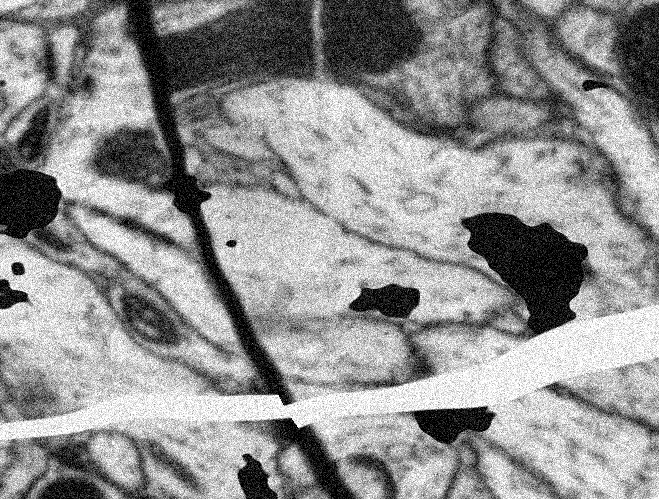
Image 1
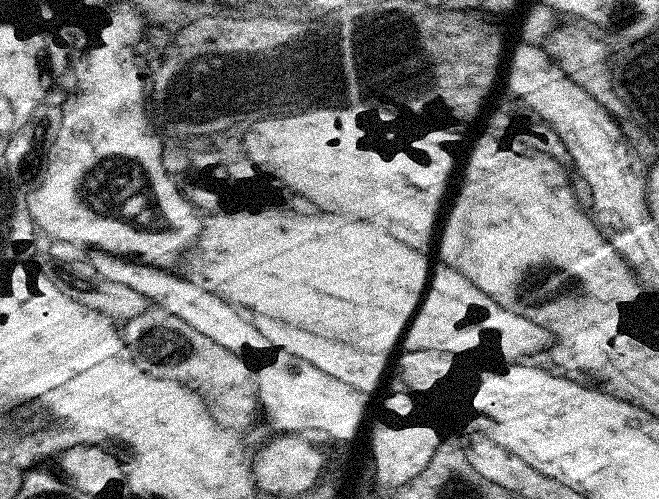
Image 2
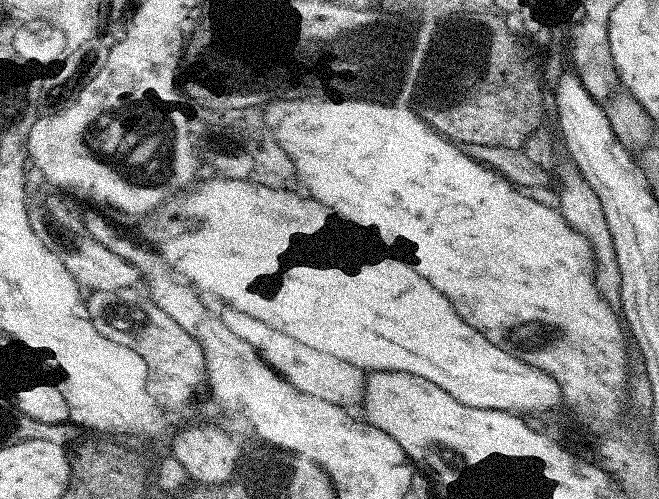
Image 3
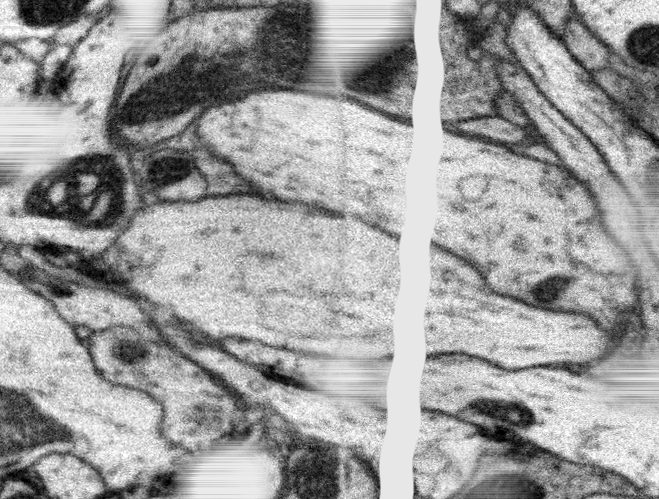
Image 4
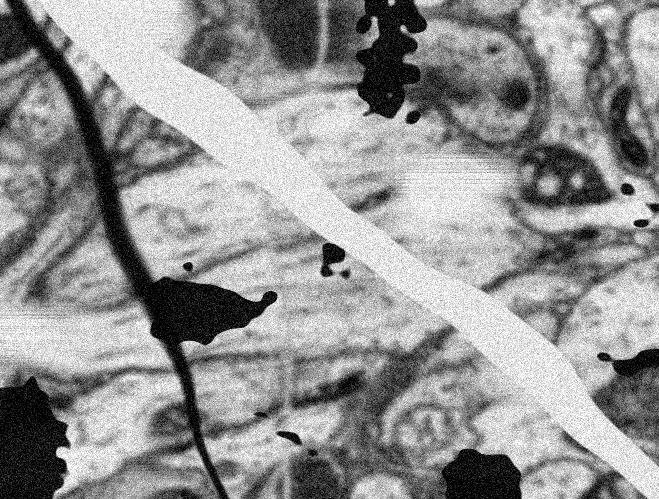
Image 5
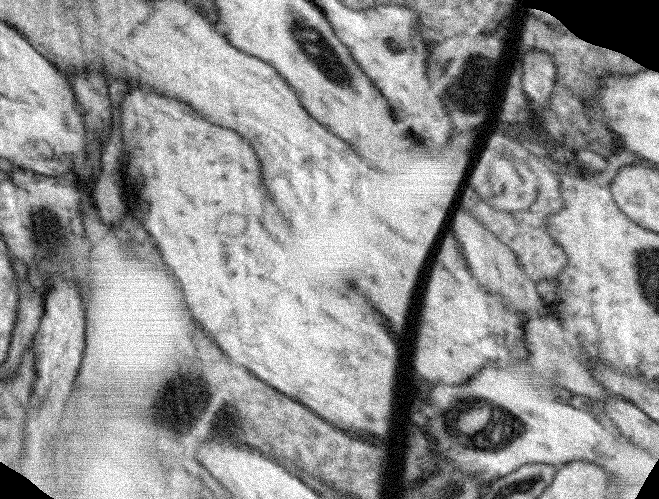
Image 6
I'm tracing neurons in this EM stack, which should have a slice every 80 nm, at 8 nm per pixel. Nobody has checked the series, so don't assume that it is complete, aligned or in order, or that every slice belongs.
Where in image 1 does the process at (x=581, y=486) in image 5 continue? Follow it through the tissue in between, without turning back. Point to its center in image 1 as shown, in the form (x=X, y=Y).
(x=111, y=456)

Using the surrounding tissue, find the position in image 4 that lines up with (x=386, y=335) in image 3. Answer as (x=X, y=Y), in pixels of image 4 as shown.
(x=437, y=327)

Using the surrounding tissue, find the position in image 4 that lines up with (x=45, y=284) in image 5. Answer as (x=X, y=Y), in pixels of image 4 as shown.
(x=616, y=280)

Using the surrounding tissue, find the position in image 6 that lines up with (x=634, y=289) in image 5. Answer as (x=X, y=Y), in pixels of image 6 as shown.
(x=598, y=344)

